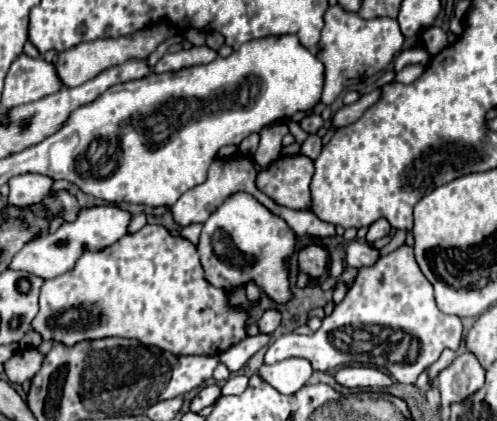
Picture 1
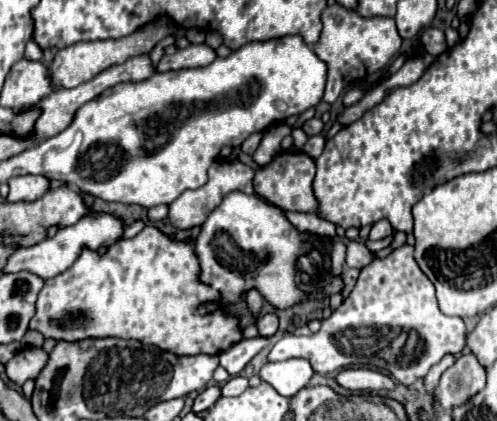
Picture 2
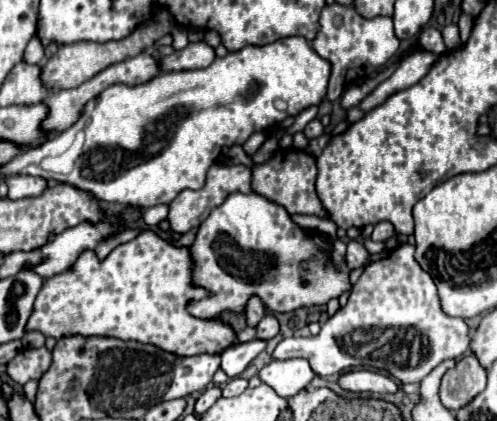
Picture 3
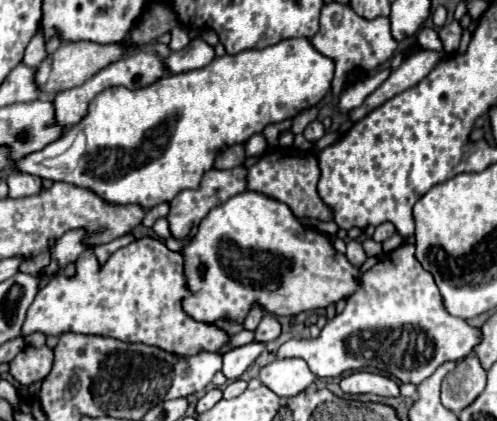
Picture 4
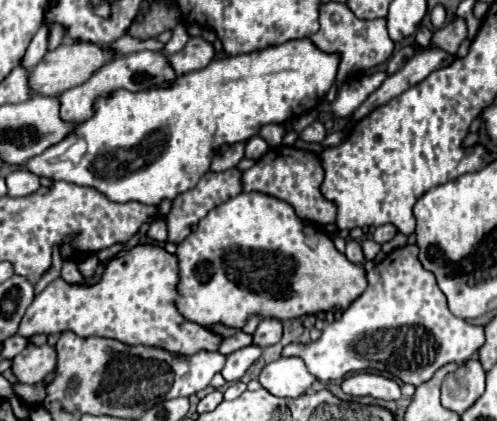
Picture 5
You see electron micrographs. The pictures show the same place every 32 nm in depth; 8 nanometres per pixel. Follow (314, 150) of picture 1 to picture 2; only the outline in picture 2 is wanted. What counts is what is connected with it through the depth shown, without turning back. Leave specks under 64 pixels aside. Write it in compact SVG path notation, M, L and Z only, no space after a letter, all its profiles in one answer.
M312 136L312 138L308 138L308 142L306 142L306 146L304 146L302 150L304 150L304 152L308 152L308 156L318 158L318 156L322 154L324 142L326 142L326 138L324 138L324 136Z

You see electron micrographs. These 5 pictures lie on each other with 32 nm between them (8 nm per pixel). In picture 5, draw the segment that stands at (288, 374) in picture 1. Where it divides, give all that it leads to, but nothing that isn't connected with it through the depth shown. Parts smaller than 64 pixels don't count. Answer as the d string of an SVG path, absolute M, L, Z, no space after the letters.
M290 356L270 362L260 372L258 382L278 398L298 398L316 382L316 378L308 372L302 358Z

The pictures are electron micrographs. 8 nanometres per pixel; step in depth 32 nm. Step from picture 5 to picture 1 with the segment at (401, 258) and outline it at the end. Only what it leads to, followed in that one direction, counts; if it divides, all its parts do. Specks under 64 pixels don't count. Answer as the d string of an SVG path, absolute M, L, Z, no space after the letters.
M404 244L380 258L374 266L360 268L354 286L334 312L322 320L318 332L312 332L310 336L294 332L280 336L268 348L264 362L274 364L298 356L306 358L318 372L332 372L348 364L368 364L388 370L396 382L414 384L446 348L460 348L462 330L460 318L438 310L432 284L420 272L412 248Z

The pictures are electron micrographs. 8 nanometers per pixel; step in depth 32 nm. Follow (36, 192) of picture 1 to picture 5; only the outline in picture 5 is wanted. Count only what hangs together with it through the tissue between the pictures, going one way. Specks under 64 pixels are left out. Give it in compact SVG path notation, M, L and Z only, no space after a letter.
M18 168L6 176L6 186L8 186L8 196L28 196L36 192L36 188L40 188L40 180L30 170Z

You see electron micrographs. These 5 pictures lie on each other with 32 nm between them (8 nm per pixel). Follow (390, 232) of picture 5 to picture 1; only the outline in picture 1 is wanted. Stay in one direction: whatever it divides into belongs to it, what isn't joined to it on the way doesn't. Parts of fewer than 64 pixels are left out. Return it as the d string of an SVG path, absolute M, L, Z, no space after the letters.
M380 218L380 220L376 220L376 222L370 226L370 230L368 230L368 234L366 234L366 240L368 240L368 242L380 240L380 238L388 236L388 234L390 234L390 230L392 230L392 226L388 224L388 220Z

